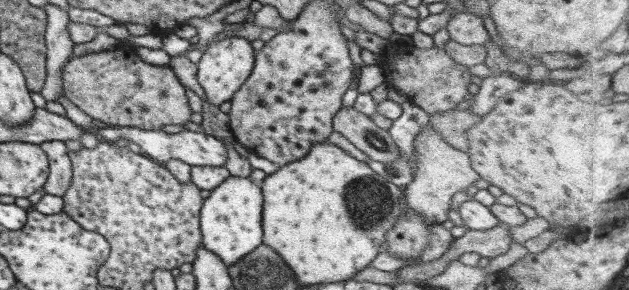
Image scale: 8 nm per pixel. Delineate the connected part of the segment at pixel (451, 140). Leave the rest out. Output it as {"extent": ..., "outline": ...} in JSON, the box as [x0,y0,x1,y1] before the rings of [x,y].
{"extent":[428,109,481,152],"outline":[[[452,109],[430,114],[428,123],[436,132],[439,132],[444,142],[456,150],[465,152],[469,145],[465,132],[480,119],[481,115],[477,115],[468,109],[459,111]]]}

